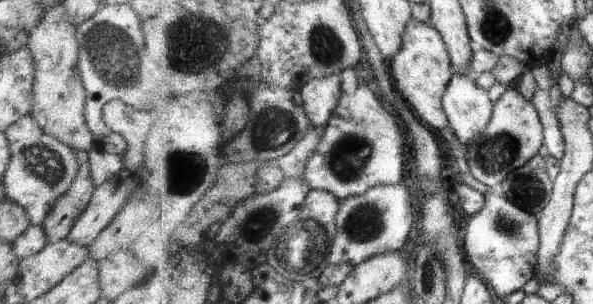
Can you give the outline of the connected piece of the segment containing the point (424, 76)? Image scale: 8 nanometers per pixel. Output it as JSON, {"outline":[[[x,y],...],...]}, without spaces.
{"outline":[[[415,17],[411,18],[407,22],[405,48],[401,48],[401,54],[392,61],[389,62],[391,75],[395,78],[397,88],[403,92],[405,100],[413,106],[413,110],[419,112],[419,116],[430,128],[435,128],[439,132],[449,132],[451,122],[449,122],[443,97],[454,79],[454,74],[451,72],[453,60],[450,48],[442,32],[433,25],[421,22]]]}

